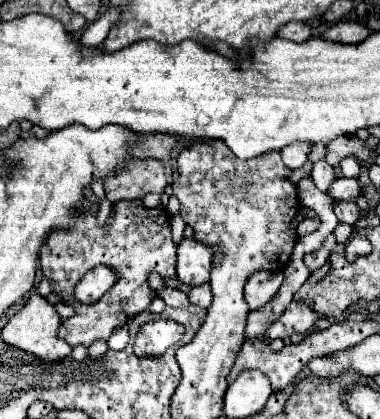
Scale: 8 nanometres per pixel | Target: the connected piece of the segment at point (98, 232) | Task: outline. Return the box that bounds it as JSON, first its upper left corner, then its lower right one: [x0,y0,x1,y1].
[41,200,175,348]

